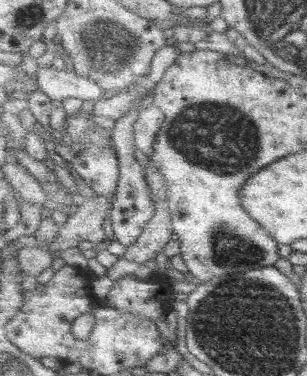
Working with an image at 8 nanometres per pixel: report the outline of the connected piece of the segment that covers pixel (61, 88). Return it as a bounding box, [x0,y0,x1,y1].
[37,66,109,104]

